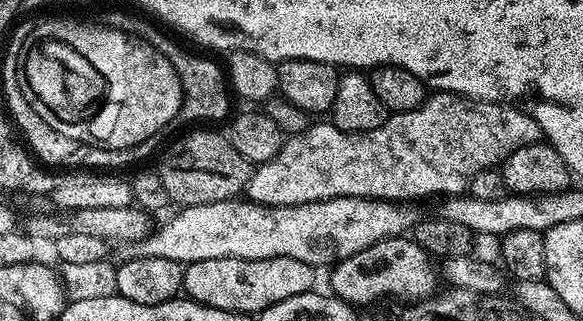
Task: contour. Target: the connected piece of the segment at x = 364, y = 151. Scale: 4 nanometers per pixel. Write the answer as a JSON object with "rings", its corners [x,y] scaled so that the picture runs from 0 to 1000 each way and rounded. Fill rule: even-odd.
{"rings":[[[743,283],[724,327],[696,352],[667,352],[640,414],[592,414],[569,383],[532,386],[516,414],[504,414],[484,449],[479,483],[453,502],[429,536],[419,611],[439,639],[499,645],[516,632],[540,632],[576,614],[628,614],[633,626],[708,632],[727,614],[768,620],[796,604],[804,561],[825,533],[852,526],[890,458],[919,452],[931,417],[925,383],[877,327],[856,315],[816,315],[787,290]]]}

